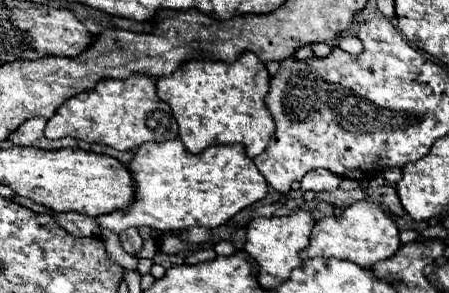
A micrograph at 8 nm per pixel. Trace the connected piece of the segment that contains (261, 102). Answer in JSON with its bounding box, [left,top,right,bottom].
[157,53,273,159]

